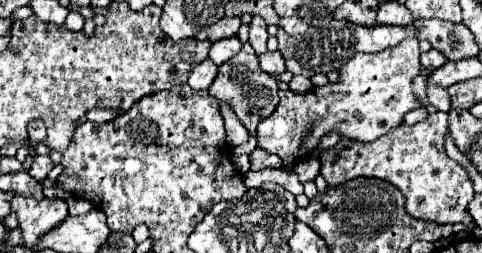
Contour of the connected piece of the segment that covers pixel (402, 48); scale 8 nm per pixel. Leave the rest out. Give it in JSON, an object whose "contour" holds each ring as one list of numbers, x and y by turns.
{"contour":[[407,38,379,54,355,54,351,62,339,68,339,82,329,82,305,94,279,90,279,106,257,126,259,148,279,154,283,170,293,172,297,162,317,150,321,138,329,132,361,142,373,142,387,134,403,122,407,112,421,108,411,90,411,80,421,72,417,44,417,38]]}

